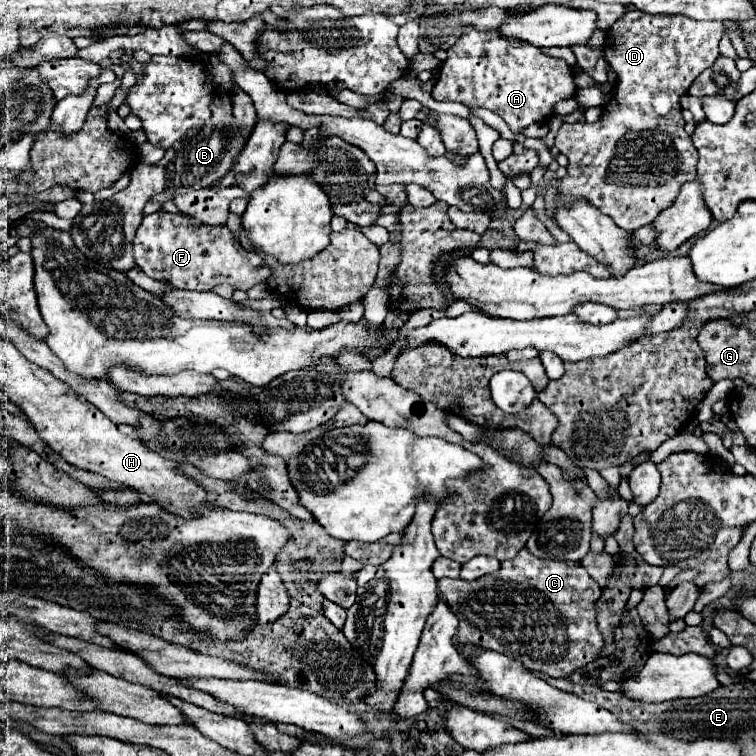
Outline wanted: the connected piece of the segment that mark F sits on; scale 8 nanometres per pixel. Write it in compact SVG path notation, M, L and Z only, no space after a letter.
M156 211L142 219L134 237L134 259L138 267L152 279L164 279L176 289L210 291L220 283L228 283L234 289L248 291L256 283L270 279L272 269L264 259L240 247L226 225L208 227L204 223L192 223L186 215L172 215Z

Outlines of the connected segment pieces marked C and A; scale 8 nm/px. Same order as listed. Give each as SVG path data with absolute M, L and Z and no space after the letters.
M520 551L514 559L502 563L494 575L484 575L476 581L440 579L438 593L450 603L450 609L460 619L458 639L490 647L502 655L514 657L530 667L530 671L546 673L550 677L568 677L572 671L588 665L600 657L604 637L596 625L594 603L602 595L602 587L586 573L580 563L566 563L554 559L538 559L530 551Z
M466 25L458 41L446 53L448 53L448 59L440 65L440 75L432 89L432 97L438 101L460 101L464 105L486 107L498 113L508 123L514 135L520 135L526 127L534 123L548 123L556 115L554 105L558 101L572 99L576 95L574 73L564 59L550 57L526 41L502 37L498 29L478 31L476 27Z

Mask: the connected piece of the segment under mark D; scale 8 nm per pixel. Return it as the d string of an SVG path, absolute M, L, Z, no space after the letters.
M626 7L626 13L624 17L620 17L606 33L606 43L604 43L604 59L608 61L608 65L612 67L612 71L618 75L618 83L616 83L616 89L614 93L610 95L610 101L608 105L602 109L602 115L596 123L562 123L556 139L554 139L554 147L564 153L570 161L568 165L568 175L566 179L562 179L564 187L566 187L566 195L568 197L582 197L590 203L594 203L604 215L612 217L616 221L618 227L626 229L626 231L636 231L638 227L642 225L648 225L648 223L654 223L654 219L660 215L660 211L664 211L666 207L670 207L678 193L680 193L680 187L682 183L686 181L692 181L696 177L696 165L698 165L698 151L696 147L692 145L692 139L688 133L684 133L684 119L682 119L682 113L680 113L680 97L688 93L690 85L694 83L694 79L706 69L710 67L710 63L716 61L716 57L720 55L718 53L718 41L722 39L722 23L720 21L696 21L696 19L690 19L686 15L650 15L650 13L644 13L636 7Z

